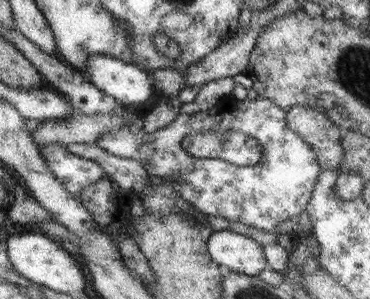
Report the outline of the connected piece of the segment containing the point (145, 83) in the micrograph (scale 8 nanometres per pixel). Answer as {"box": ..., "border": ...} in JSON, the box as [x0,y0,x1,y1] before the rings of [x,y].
{"box":[83,54,156,105],"border":[[[95,54],[83,67],[92,84],[126,105],[146,103],[156,90],[150,71],[116,57]]]}

